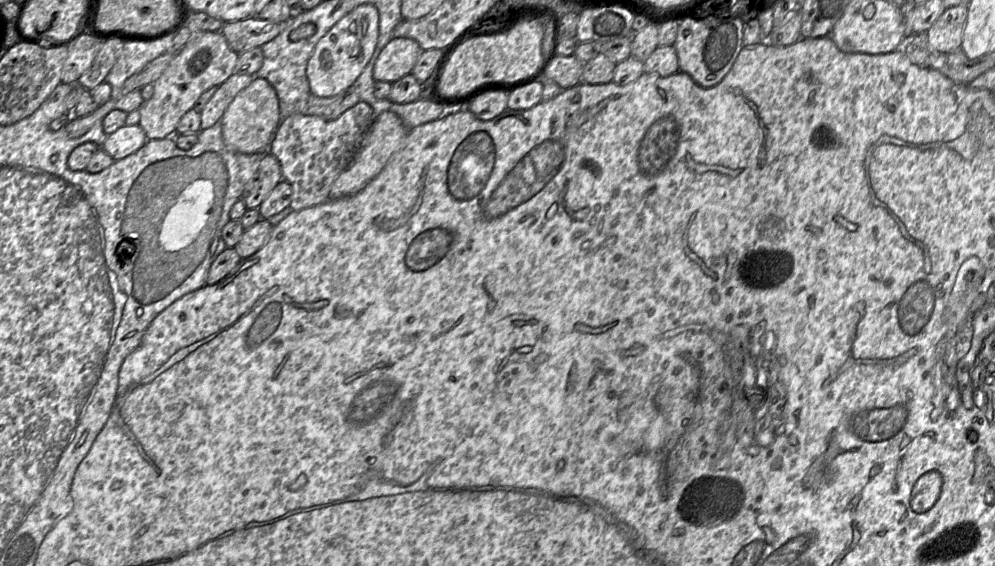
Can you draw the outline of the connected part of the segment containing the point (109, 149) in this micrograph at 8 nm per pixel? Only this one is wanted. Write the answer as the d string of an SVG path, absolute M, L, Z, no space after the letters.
M138 124L124 125L107 136L101 149L116 161L139 150L147 140L144 130Z

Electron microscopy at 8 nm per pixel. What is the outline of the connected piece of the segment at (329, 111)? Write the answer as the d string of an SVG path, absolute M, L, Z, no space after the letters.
M350 86L333 97L318 97L310 94L304 100L299 100L293 109L294 113L318 116L326 120L338 118L349 108L360 101L354 86Z

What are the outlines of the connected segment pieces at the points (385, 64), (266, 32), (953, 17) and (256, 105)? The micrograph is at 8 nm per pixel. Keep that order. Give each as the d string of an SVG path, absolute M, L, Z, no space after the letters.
M392 37L382 49L374 66L374 80L394 83L410 74L422 52L417 41Z
M252 15L246 19L225 23L221 33L231 49L242 54L273 40L281 32L282 26L283 24Z
M968 6L946 8L926 32L929 45L941 53L951 53L961 47Z
M256 77L240 91L225 110L222 137L226 148L243 154L269 153L270 145L281 122L279 100L273 86L264 78Z

